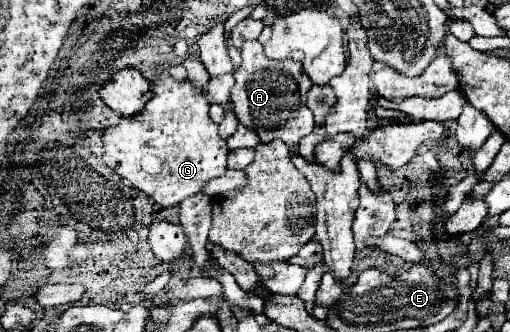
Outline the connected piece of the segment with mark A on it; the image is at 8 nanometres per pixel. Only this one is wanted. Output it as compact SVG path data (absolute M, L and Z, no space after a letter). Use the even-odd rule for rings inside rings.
M244 42L242 44L242 64L236 68L234 78L236 84L230 90L232 102L236 106L238 120L254 128L262 142L270 142L280 138L288 146L300 142L300 138L308 136L314 130L314 116L310 110L296 110L298 104L304 102L306 90L312 86L310 78L300 70L298 62L286 60L270 60L264 56L264 48L260 42Z

